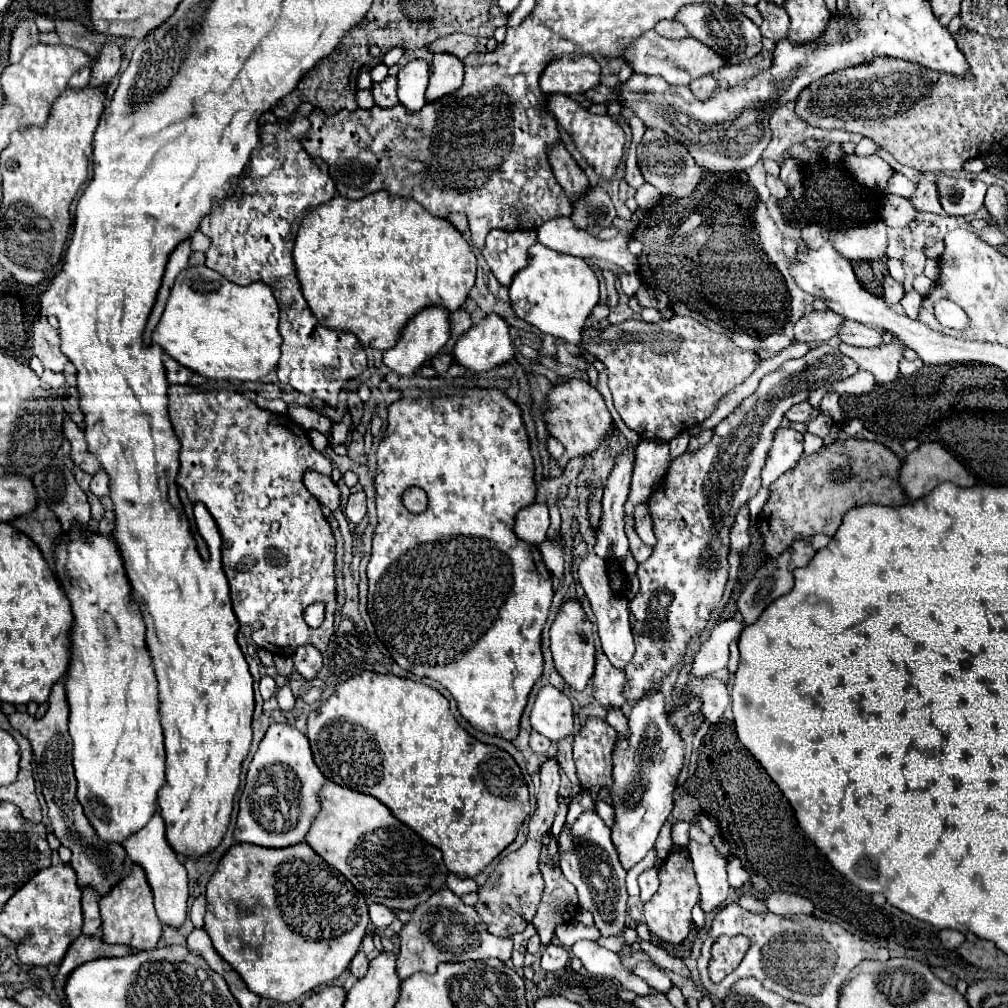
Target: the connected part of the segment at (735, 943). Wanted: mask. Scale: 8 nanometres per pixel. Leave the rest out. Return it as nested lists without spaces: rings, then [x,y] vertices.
[[[721,936],[711,948],[711,964],[709,974],[713,982],[721,982],[729,972],[733,972],[739,962],[741,954],[749,948],[749,940],[745,936]]]

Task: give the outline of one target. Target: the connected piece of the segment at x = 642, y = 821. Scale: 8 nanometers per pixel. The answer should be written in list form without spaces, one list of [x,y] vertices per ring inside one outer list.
[[[659,686],[649,690],[643,698],[639,698],[629,714],[629,736],[617,734],[617,740],[613,746],[613,784],[609,788],[609,794],[615,810],[615,824],[611,828],[611,840],[617,848],[619,862],[625,870],[631,870],[653,848],[661,826],[673,812],[673,794],[685,764],[685,740],[681,732],[669,724],[669,714],[665,710],[665,704],[667,702]]]

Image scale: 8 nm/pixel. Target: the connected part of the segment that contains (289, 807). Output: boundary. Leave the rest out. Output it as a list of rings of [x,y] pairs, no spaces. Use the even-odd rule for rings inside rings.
[[[271,724],[265,738],[261,740],[261,744],[257,748],[253,762],[249,764],[247,786],[245,786],[241,800],[239,800],[241,810],[237,814],[235,840],[257,844],[257,846],[267,846],[267,848],[285,848],[285,846],[293,846],[297,842],[303,842],[313,818],[319,812],[317,796],[319,796],[323,782],[325,782],[325,776],[321,776],[319,768],[313,764],[307,736],[301,734],[295,726]]]

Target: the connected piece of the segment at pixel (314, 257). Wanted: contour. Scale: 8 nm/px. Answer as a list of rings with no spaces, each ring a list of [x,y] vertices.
[[[385,190],[361,200],[335,196],[313,210],[299,226],[293,260],[301,292],[319,324],[331,330],[351,332],[363,346],[371,346],[381,352],[397,344],[401,328],[425,306],[441,304],[451,312],[459,310],[475,284],[477,272],[475,254],[451,222],[429,214],[415,200],[397,198]]]

